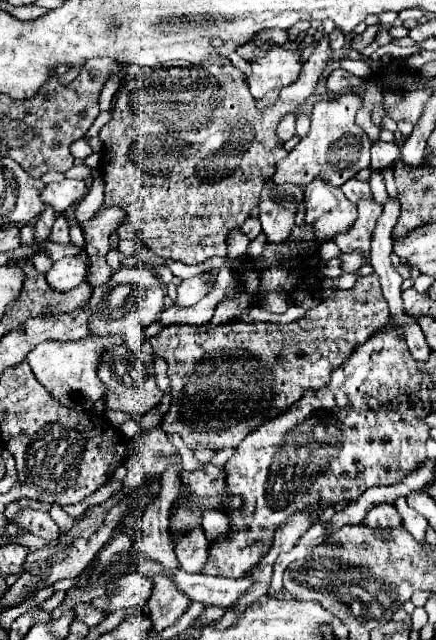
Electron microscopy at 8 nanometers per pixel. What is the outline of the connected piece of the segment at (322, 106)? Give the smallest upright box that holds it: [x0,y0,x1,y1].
[272,93,371,187]

